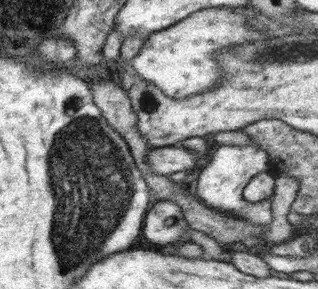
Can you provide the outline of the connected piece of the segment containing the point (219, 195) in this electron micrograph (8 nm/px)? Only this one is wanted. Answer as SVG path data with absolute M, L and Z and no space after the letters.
M244 138L243 142L236 145L218 145L216 152L211 154L208 165L200 172L198 180L194 183L196 197L207 207L216 212L224 212L225 215L236 214L254 225L268 225L272 220L272 211L269 206L248 203L242 197L242 190L248 181L260 174L267 172L268 151L258 146L252 138Z

